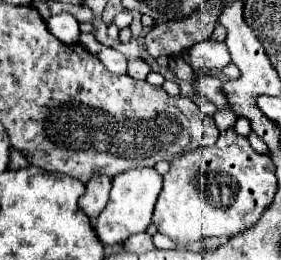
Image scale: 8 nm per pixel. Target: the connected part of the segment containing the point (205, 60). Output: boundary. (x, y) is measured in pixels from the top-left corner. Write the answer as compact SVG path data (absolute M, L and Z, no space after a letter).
M206 39L186 53L186 61L192 65L194 71L200 71L200 69L222 69L232 61L232 57L228 53L226 43Z

